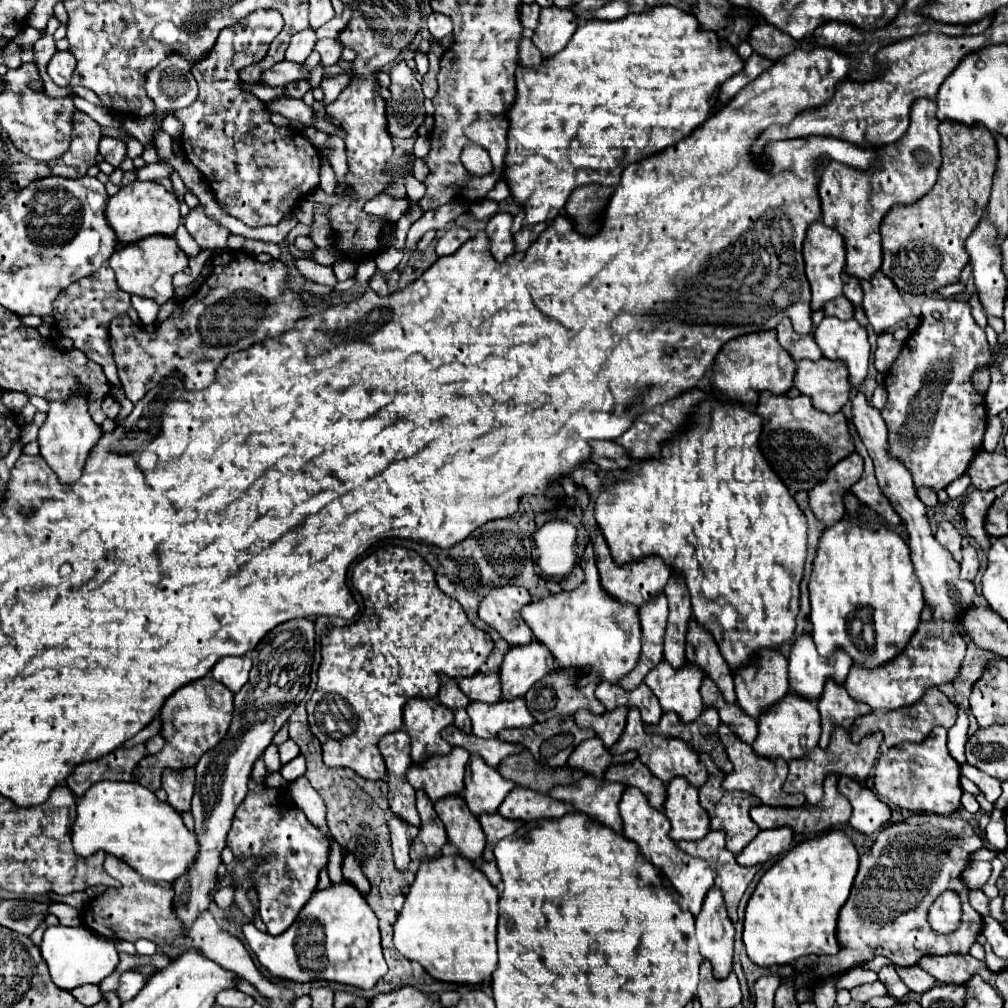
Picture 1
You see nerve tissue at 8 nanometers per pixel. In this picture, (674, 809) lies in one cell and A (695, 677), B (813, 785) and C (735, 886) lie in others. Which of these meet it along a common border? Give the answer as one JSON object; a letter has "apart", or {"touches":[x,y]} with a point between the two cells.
{"A":"apart","B":"apart","C":{"touches":[695,839]}}

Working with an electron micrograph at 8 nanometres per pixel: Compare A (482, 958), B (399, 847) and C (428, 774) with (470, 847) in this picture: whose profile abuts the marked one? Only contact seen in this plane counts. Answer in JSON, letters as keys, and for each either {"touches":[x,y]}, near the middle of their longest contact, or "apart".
{"A":{"touches":[465,857]},"B":"apart","C":{"touches":[448,796]}}

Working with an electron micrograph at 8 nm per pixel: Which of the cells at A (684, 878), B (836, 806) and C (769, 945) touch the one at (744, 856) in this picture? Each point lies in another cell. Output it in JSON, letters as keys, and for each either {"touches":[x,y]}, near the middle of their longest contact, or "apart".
{"A":"apart","B":{"touches":[779,826]},"C":{"touches":[785,853]}}

